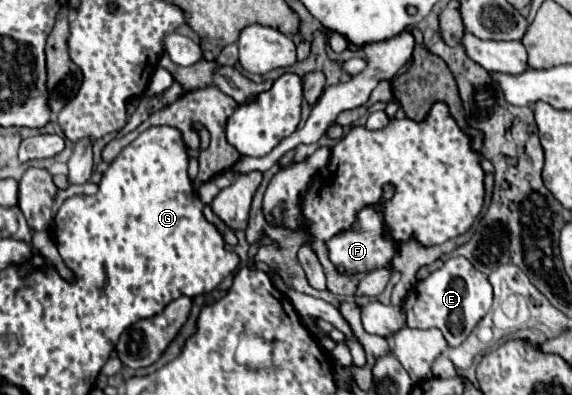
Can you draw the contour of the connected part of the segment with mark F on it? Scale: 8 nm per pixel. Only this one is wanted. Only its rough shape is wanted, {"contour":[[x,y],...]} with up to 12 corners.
{"contour":[[365,205],[325,241],[347,275],[391,269],[397,243],[383,211]]}

